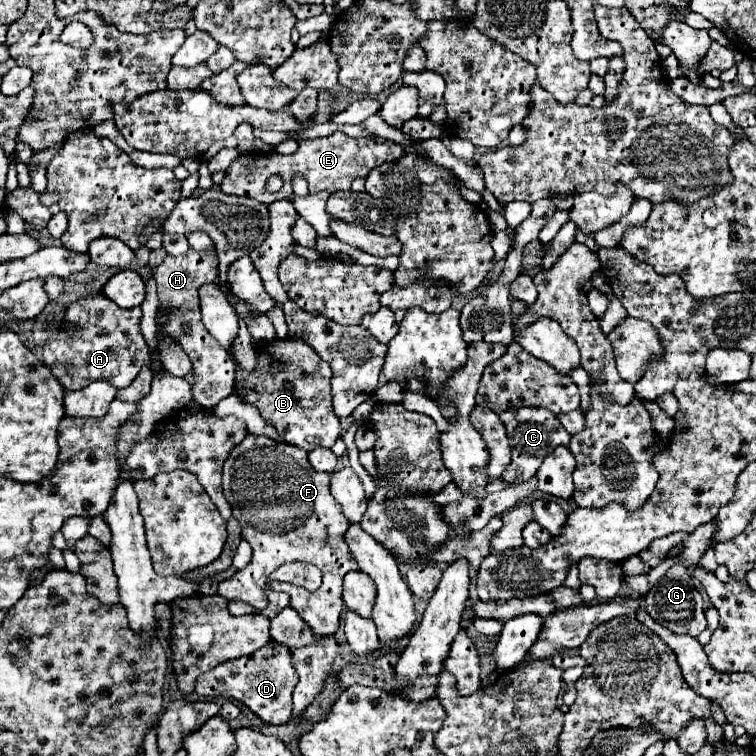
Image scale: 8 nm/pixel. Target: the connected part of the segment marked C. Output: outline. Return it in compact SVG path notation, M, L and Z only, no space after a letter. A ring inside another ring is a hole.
M507 410L507 412L499 414L499 418L507 428L509 444L513 450L513 460L507 466L507 470L503 472L505 482L519 482L519 480L531 478L539 470L543 458L547 454L551 454L551 450L555 450L555 446L569 446L571 436L563 430L557 416L551 414L549 410Z

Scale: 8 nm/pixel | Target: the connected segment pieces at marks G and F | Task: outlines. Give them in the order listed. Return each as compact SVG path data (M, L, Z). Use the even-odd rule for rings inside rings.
M675 564L667 570L667 574L647 592L647 612L649 616L659 622L661 626L669 628L673 634L687 634L687 636L699 636L707 628L705 622L705 602L701 596L701 590L697 582L691 578L687 568L683 564Z
M257 436L257 444L245 442L245 446L241 446L241 450L239 450L239 456L227 458L223 468L225 468L223 494L233 508L233 518L237 518L243 528L243 532L241 532L243 538L253 548L253 556L251 556L251 562L243 570L239 570L233 578L219 582L217 594L223 596L225 600L241 600L241 602L247 602L247 604L263 610L267 606L267 602L263 602L267 588L277 590L277 592L287 592L291 596L289 606L293 610L297 610L297 614L311 626L311 630L315 630L315 634L319 634L319 636L335 634L335 630L339 626L339 614L343 608L343 600L341 600L343 574L347 574L347 570L359 570L359 566L357 566L353 554L347 550L347 542L343 540L343 534L345 534L349 522L343 516L341 506L331 498L329 474L311 470L305 450L299 450L297 446L277 442L271 438L263 438L263 436ZM297 560L311 562L323 572L323 586L319 590L309 592L305 588L291 586L287 582L269 580L269 576L279 566L283 566L287 562L297 562Z

